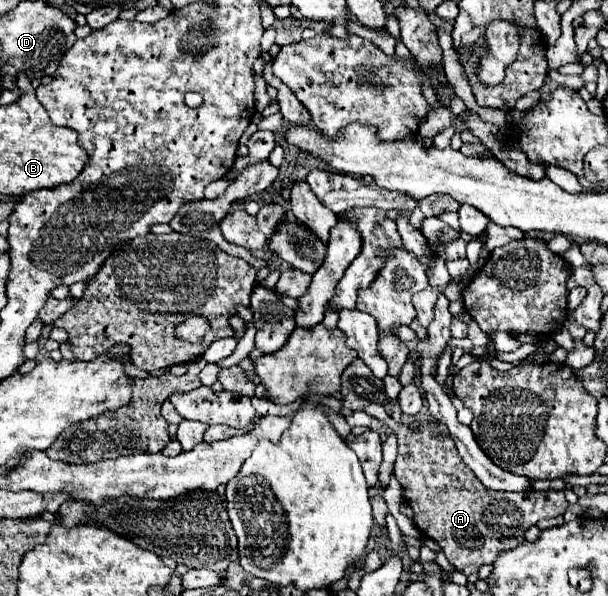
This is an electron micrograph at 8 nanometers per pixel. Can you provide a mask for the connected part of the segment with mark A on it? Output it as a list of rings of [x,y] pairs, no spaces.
[[[370,403],[364,412],[384,423],[394,430],[398,437],[398,457],[394,465],[394,475],[400,481],[404,489],[404,499],[414,511],[414,523],[420,529],[424,537],[430,537],[438,541],[442,547],[446,559],[464,575],[476,573],[482,565],[490,565],[496,561],[496,555],[504,549],[512,549],[524,541],[524,533],[528,527],[536,525],[540,519],[564,515],[568,501],[564,499],[564,491],[520,491],[520,493],[508,493],[508,491],[492,491],[484,487],[472,469],[468,465],[462,465],[462,459],[456,451],[456,445],[452,443],[452,437],[448,435],[448,427],[436,423],[436,421],[422,421],[420,431],[410,431],[408,425],[397,423],[388,414],[384,405]]]

